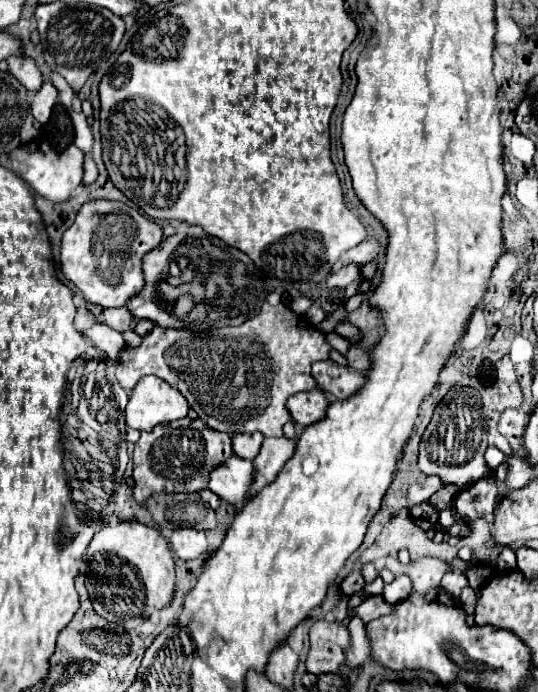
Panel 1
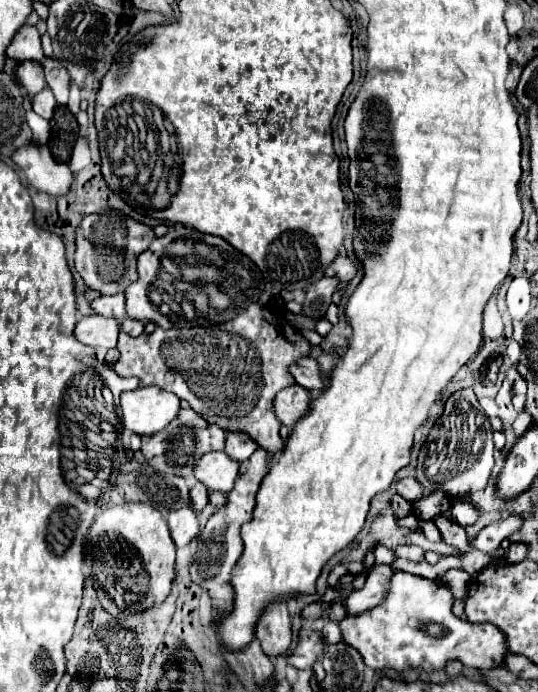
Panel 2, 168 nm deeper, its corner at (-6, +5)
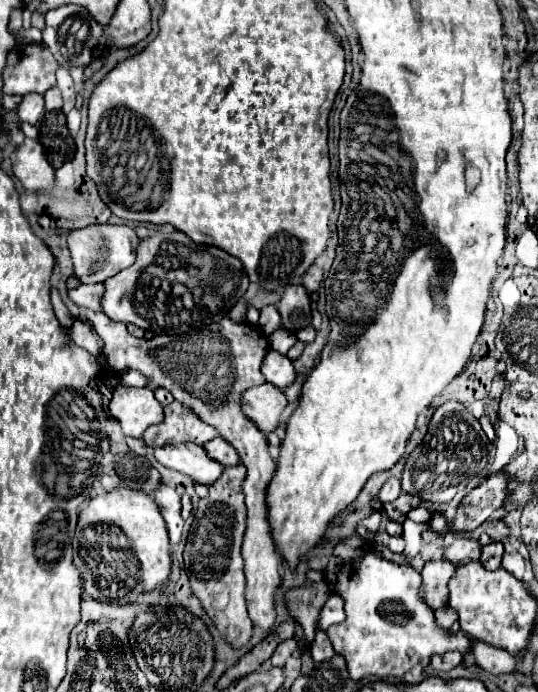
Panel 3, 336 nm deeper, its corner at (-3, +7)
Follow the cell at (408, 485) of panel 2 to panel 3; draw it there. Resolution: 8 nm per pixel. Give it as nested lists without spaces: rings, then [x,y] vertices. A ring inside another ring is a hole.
[[[392,477],[382,485],[382,489],[378,491],[376,497],[380,503],[388,503],[388,501],[396,501],[398,495],[400,495],[400,479]]]

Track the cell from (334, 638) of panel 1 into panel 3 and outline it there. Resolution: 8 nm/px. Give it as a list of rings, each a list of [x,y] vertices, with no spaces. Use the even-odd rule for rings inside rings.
[[[286,639],[286,641],[278,643],[278,647],[276,647],[274,655],[270,657],[272,665],[274,665],[274,667],[284,667],[286,659],[292,655],[292,651],[294,651],[296,647],[298,647],[298,641],[296,641],[296,639]]]

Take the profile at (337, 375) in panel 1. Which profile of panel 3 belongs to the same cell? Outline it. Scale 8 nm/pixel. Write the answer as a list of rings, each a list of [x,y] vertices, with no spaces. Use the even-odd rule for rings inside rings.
[[[270,351],[264,357],[264,363],[262,363],[260,371],[264,373],[266,383],[272,383],[272,385],[276,385],[280,389],[288,387],[294,381],[294,377],[296,377],[292,361],[286,355],[280,355],[276,351]]]

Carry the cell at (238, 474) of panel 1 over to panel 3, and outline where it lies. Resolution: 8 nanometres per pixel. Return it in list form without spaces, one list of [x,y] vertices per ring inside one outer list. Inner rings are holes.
[[[178,443],[178,445],[162,445],[154,449],[154,457],[164,467],[184,473],[196,483],[214,483],[224,467],[218,461],[212,461],[206,451],[196,443]]]

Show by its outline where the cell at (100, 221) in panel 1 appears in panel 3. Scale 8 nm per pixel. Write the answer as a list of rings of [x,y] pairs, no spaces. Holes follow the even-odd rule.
[[[88,225],[68,235],[68,249],[74,263],[74,275],[82,283],[104,283],[108,277],[130,267],[136,257],[138,237],[134,229],[124,225]]]

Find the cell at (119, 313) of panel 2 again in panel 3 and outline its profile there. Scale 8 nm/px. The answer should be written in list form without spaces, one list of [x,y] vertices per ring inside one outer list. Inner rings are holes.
[[[80,285],[70,289],[68,295],[78,307],[86,307],[92,311],[100,311],[100,299],[104,293],[104,285]]]

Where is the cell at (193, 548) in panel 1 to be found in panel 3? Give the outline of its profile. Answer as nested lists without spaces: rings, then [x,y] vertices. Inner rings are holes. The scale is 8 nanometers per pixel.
[[[160,485],[156,491],[152,491],[152,499],[160,507],[160,513],[166,521],[170,541],[178,543],[182,535],[182,525],[184,525],[184,519],[180,515],[180,495],[174,489]]]

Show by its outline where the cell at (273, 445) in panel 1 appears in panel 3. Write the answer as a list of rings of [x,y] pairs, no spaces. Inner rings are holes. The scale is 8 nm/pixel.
[[[244,465],[226,467],[220,479],[208,485],[208,497],[212,503],[204,503],[204,499],[198,503],[184,547],[184,565],[192,591],[202,601],[220,635],[226,637],[232,647],[244,647],[252,637],[252,621],[248,617],[244,599],[244,573],[240,555],[242,537],[246,531],[246,505],[242,493],[244,475]]]

